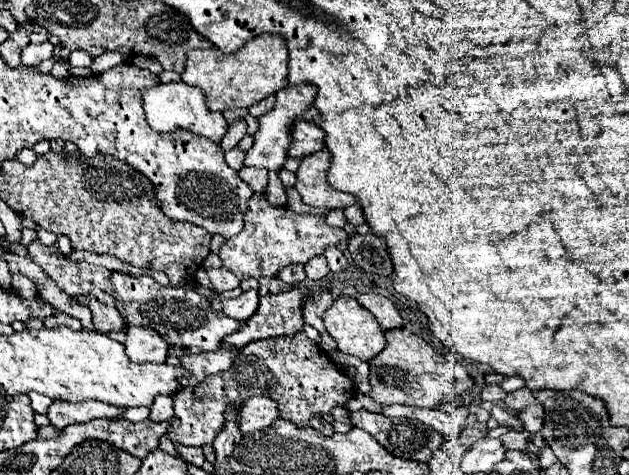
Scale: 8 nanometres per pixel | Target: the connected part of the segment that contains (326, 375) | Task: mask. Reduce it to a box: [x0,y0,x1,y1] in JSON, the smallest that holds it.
[169,332,355,446]

